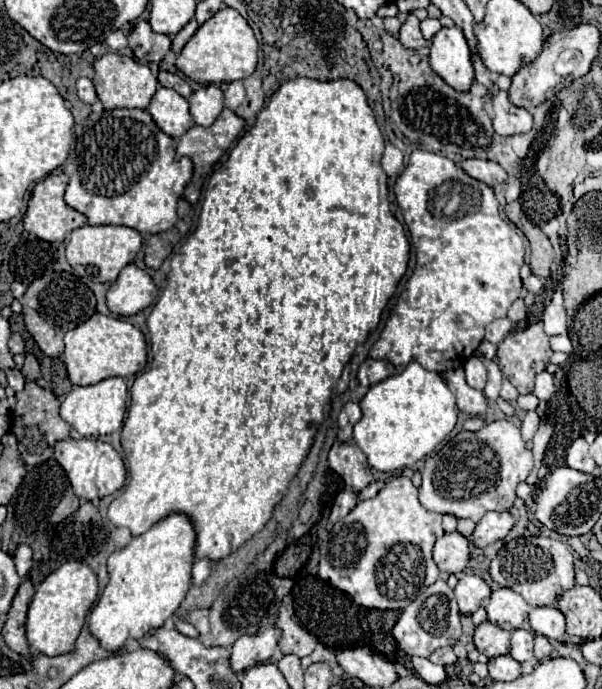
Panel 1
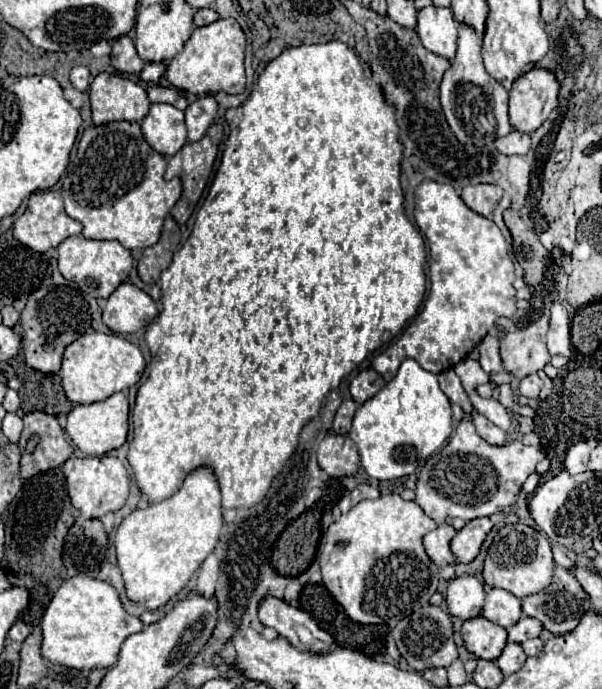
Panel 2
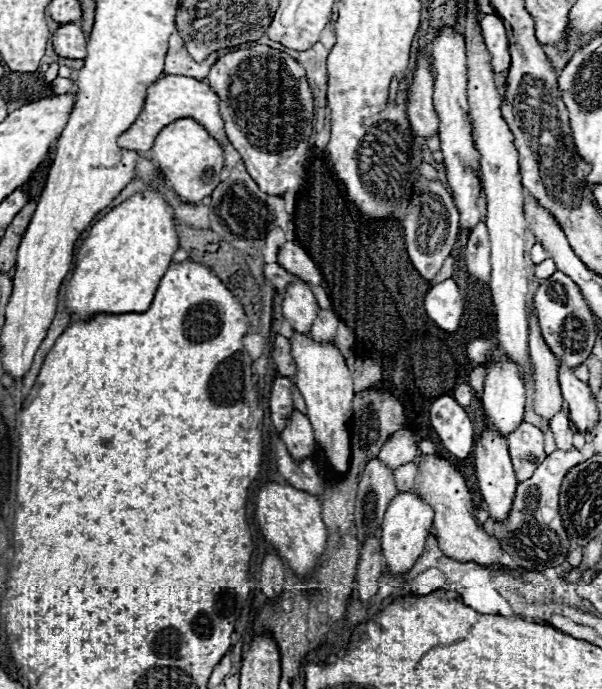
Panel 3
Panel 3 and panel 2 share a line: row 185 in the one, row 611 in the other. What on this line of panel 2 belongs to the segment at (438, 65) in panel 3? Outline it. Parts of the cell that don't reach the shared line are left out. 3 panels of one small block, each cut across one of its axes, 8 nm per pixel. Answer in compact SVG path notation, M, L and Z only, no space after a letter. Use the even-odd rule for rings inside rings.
M460 576L450 580L446 588L446 606L450 616L470 620L480 616L484 606L484 588L474 576Z

